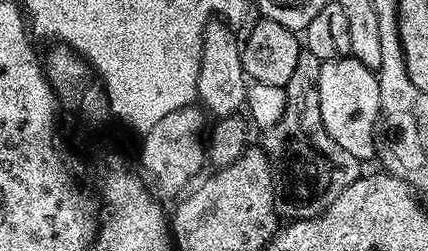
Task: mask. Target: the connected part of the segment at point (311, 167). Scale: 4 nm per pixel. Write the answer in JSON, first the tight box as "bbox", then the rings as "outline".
{"bbox":[260,50,360,221],"outline":[[[305,50],[299,51],[296,58],[296,70],[292,70],[292,78],[286,83],[286,105],[284,114],[276,126],[265,129],[266,136],[260,141],[260,147],[270,159],[274,169],[274,208],[279,217],[287,221],[307,220],[310,216],[318,216],[326,207],[339,196],[344,189],[352,186],[360,175],[360,162],[348,154],[324,130],[324,118],[320,118],[320,66],[323,60],[316,58],[316,54]]]}

